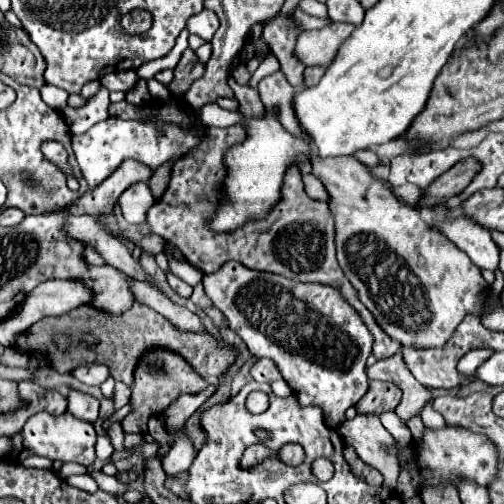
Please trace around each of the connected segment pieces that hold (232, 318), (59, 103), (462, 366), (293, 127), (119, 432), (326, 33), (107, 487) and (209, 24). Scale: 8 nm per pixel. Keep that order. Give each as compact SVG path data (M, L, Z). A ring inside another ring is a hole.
M225 263L217 273L205 275L203 285L209 299L225 315L229 329L245 341L247 349L257 359L267 357L277 365L301 405L321 407L325 421L331 427L337 427L345 421L345 411L355 405L369 389L369 377L365 369L373 347L373 335L363 319L359 319L359 313L343 299L335 287L289 281L287 277L275 273L251 271L239 263Z
M43 85L41 97L43 97L43 101L45 101L51 109L63 111L63 107L67 107L67 97L69 97L69 93L67 93L67 91L61 91L61 89L55 87L55 85Z
M475 349L475 351L469 351L469 355L465 355L459 361L459 373L469 377L469 379L473 379L475 369L483 363L483 359L487 359L487 355L493 355L493 349Z
M281 71L271 73L271 75L267 75L259 81L259 95L261 95L265 109L267 107L269 109L279 107L281 125L287 127L289 133L299 135L301 129L299 129L299 123L295 121L295 115L293 115L293 109L291 109L291 99L295 95L295 89L287 83L287 79Z
M121 421L113 422L109 429L108 435L110 437L111 443L115 449L115 451L122 451L125 449L124 447L124 432L121 425Z
M327 23L323 29L303 31L299 33L295 55L307 67L327 67L327 63L335 59L339 45L353 33L353 29L355 25L349 23Z
M93 473L93 479L97 481L99 489L103 489L103 491L109 491L109 493L117 493L117 495L123 495L123 493L127 491L127 485L121 485L121 483L117 483L117 479L115 479L115 477Z
M203 9L201 13L189 17L189 21L187 21L187 31L193 35L199 35L207 43L211 41L211 37L215 35L217 29L219 29L219 19L209 9Z

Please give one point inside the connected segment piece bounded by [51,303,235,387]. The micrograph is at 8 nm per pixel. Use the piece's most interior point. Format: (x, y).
(125, 338)

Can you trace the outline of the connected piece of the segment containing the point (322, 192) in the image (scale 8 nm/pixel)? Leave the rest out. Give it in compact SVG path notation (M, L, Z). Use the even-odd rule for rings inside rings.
M305 175L303 177L303 183L305 183L305 191L317 199L317 201L329 201L329 195L327 195L327 189L325 185L315 177L315 175Z

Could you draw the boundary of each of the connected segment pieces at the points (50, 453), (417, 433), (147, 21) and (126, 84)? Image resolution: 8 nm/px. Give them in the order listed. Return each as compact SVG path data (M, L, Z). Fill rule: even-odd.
M40 412L27 420L21 429L21 437L27 445L27 449L33 455L43 455L49 457L53 461L75 461L81 463L85 467L93 465L95 461L95 439L97 433L93 429L93 423L77 419L71 413L63 413L63 415L54 416L47 412Z
M419 416L412 417L407 423L411 431L412 438L415 442L419 442L423 435L424 424Z
M141 9L131 11L121 17L121 27L125 35L139 35L151 27L151 15L147 15L147 11Z
M125 70L111 72L102 77L100 82L110 91L126 92L132 88L138 81L139 77L135 71Z

